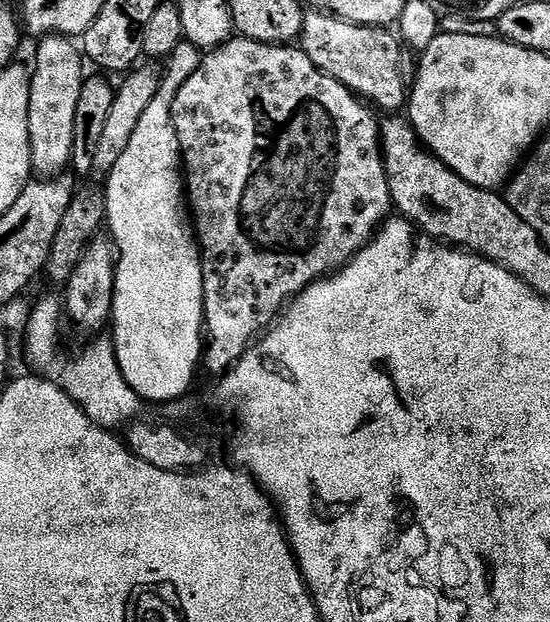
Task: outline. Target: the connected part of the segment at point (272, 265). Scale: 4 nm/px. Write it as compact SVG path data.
M234 36L216 50L210 50L204 55L205 58L193 70L193 75L182 84L181 87L176 87L173 95L173 127L179 136L179 144L181 145L181 156L183 159L183 177L185 180L185 189L187 191L187 206L191 214L191 221L195 227L197 235L197 244L201 248L201 267L203 268L203 292L205 293L205 325L204 329L207 331L208 341L203 346L203 366L204 369L209 369L214 376L220 376L232 370L235 363L240 360L245 353L248 352L249 347L254 345L268 331L269 327L273 325L275 319L284 311L287 303L296 298L298 294L308 288L318 278L326 277L338 270L354 258L357 253L364 248L369 242L370 238L377 233L382 222L390 217L391 207L393 201L389 195L389 185L385 176L385 159L381 152L381 143L379 141L379 122L378 119L373 119L367 109L369 109L358 95L354 94L352 90L348 90L343 84L339 84L335 79L327 77L327 75L319 68L315 68L315 64L311 64L311 60L304 52L296 45L286 44L284 46L272 46L271 44L263 44L256 42L250 38L243 38Z

